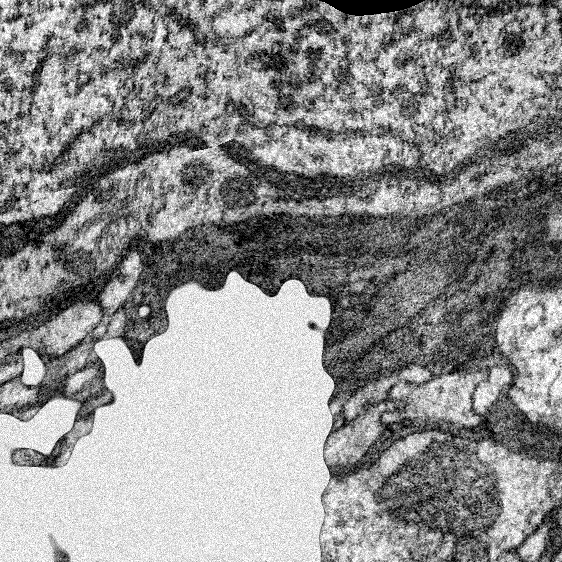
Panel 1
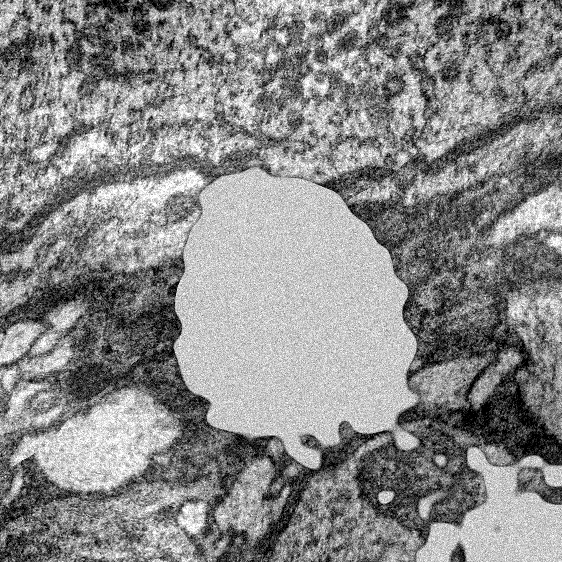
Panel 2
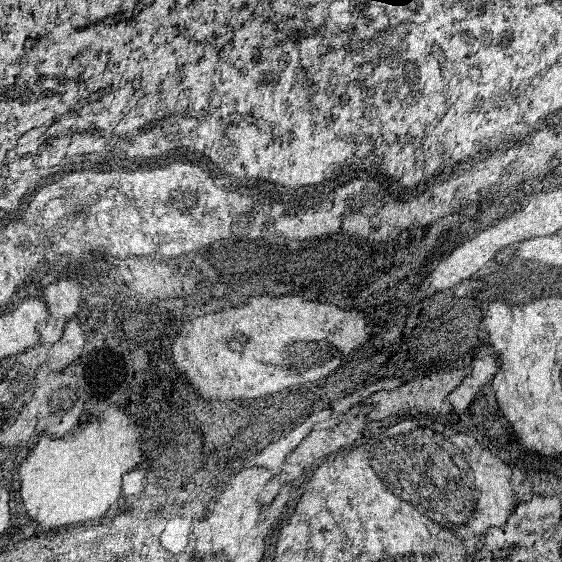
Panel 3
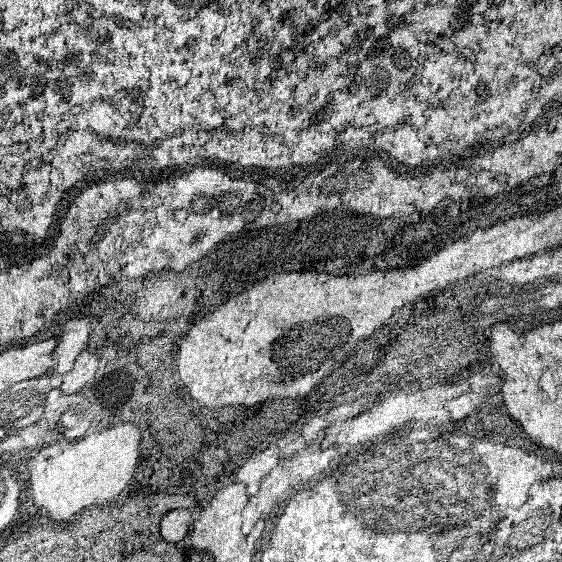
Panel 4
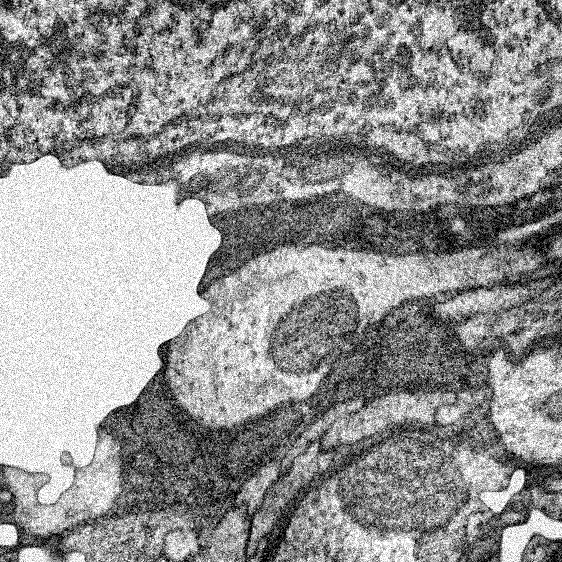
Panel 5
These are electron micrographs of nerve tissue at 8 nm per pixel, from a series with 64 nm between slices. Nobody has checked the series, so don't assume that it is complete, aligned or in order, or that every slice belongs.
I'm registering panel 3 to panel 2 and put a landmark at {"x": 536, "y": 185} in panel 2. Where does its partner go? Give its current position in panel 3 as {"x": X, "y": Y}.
{"x": 511, "y": 209}

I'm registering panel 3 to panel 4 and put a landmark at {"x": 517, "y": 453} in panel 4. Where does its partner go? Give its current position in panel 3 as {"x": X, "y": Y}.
{"x": 499, "y": 465}

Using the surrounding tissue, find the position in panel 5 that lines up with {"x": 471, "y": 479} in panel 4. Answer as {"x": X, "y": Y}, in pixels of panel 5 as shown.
{"x": 450, "y": 482}

